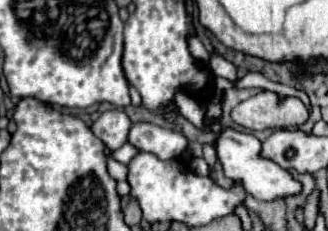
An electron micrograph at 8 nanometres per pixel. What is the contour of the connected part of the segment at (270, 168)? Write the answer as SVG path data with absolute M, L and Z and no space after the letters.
M223 128L217 132L215 152L223 166L225 176L231 180L239 180L247 190L247 194L251 194L257 200L277 200L277 198L297 194L301 190L301 184L295 182L287 170L283 170L273 160L261 154L261 140L255 138L253 134L239 132L235 128Z

